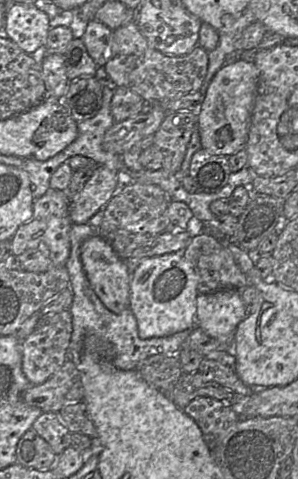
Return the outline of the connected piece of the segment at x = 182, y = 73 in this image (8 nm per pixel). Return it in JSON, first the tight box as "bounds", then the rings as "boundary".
{"bounds":[104,21,208,102],"boundary":[[[133,21],[112,31],[109,58],[104,67],[117,86],[130,88],[146,102],[161,102],[201,89],[208,70],[208,52],[197,45],[186,55],[165,55],[149,45]]]}

